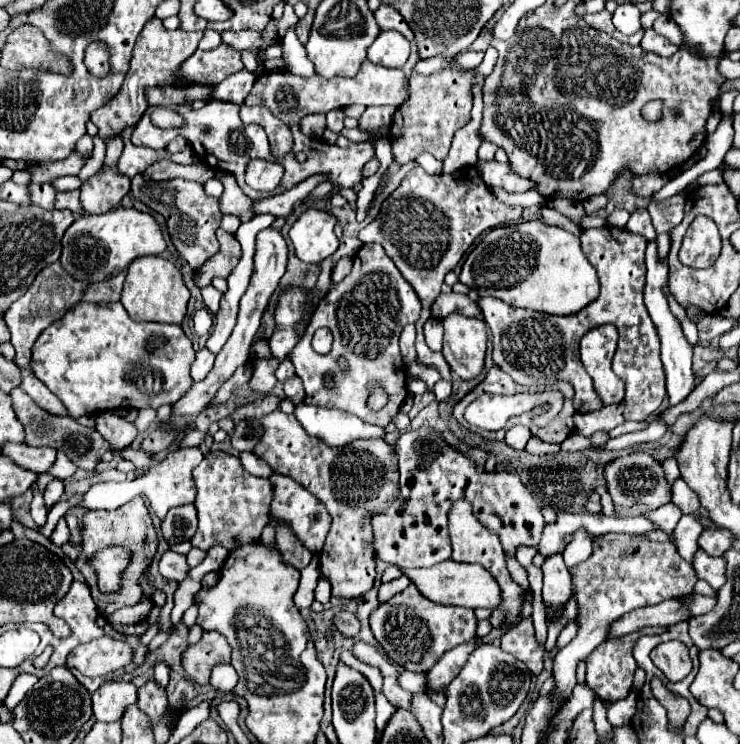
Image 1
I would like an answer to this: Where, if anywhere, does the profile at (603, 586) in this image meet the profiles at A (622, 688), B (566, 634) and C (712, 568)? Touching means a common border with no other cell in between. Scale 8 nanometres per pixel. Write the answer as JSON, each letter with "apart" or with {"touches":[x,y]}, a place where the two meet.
{"A":{"touches":[595,648]},"B":{"touches":[573,637]},"C":{"touches":[694,570]}}

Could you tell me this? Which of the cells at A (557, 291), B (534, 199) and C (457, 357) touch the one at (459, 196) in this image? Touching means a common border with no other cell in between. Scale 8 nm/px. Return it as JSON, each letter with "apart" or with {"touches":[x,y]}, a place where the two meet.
{"A":{"touches":[501,225]},"B":{"touches":[500,200]},"C":{"touches":[448,364]}}

